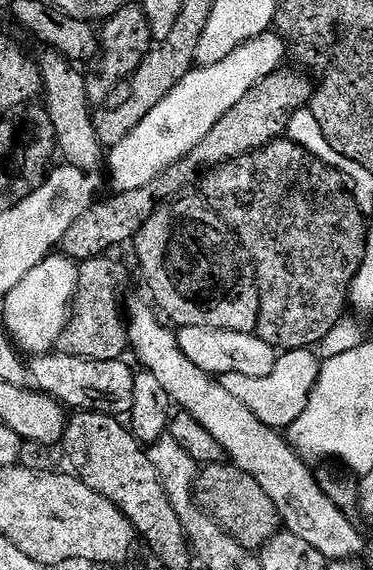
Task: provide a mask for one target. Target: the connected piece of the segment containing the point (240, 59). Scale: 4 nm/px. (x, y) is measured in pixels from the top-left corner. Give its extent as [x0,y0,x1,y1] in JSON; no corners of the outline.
[106,30,289,192]

